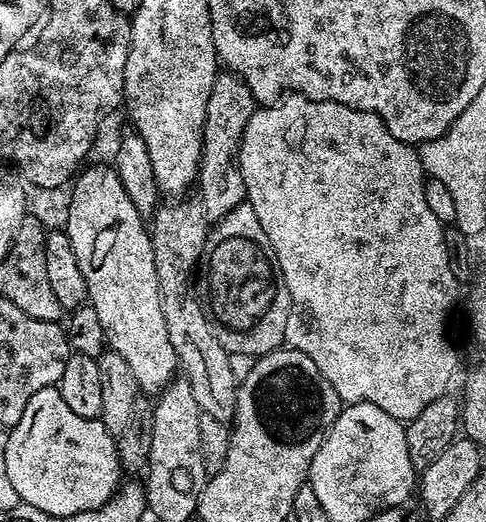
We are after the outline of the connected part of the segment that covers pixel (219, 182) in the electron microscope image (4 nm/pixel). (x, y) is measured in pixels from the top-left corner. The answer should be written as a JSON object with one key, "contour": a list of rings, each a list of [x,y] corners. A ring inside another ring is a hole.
{"contour":[[[217,72],[210,99],[206,103],[204,120],[204,146],[200,149],[200,172],[198,174],[198,199],[204,204],[204,214],[209,222],[222,220],[231,209],[245,204],[248,192],[240,170],[240,144],[244,141],[246,123],[258,103],[252,98],[250,87],[237,73]]]}

